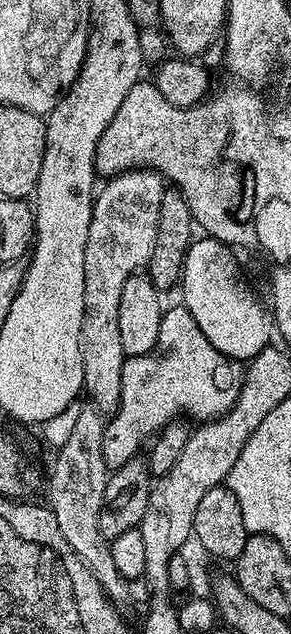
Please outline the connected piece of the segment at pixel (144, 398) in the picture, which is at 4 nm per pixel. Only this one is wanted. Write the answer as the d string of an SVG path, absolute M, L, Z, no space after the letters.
M175 303L171 309L169 306L163 312L158 349L161 351L145 353L139 357L127 357L124 363L124 375L120 375L120 387L126 400L123 400L117 411L106 421L106 427L103 430L104 463L110 471L124 467L124 463L139 456L147 442L161 433L162 428L169 421L176 421L181 417L193 419L198 423L212 421L215 417L224 416L240 395L240 387L246 378L243 362L234 361L228 355L216 351L216 347L208 343L204 331L196 327L196 319L192 319L185 305Z

